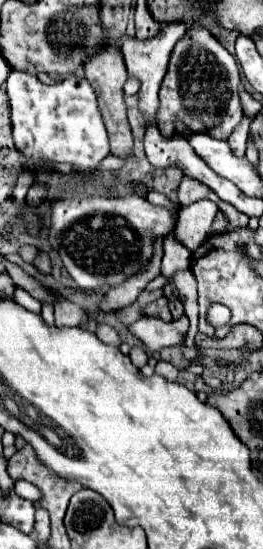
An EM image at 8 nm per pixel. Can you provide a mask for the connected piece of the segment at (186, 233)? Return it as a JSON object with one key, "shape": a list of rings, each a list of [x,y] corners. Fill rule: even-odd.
{"shape":[[[210,200],[194,202],[192,206],[184,206],[178,212],[178,228],[174,236],[180,244],[184,244],[190,252],[198,248],[198,244],[206,242],[212,236],[212,222],[218,212],[218,206]]]}

